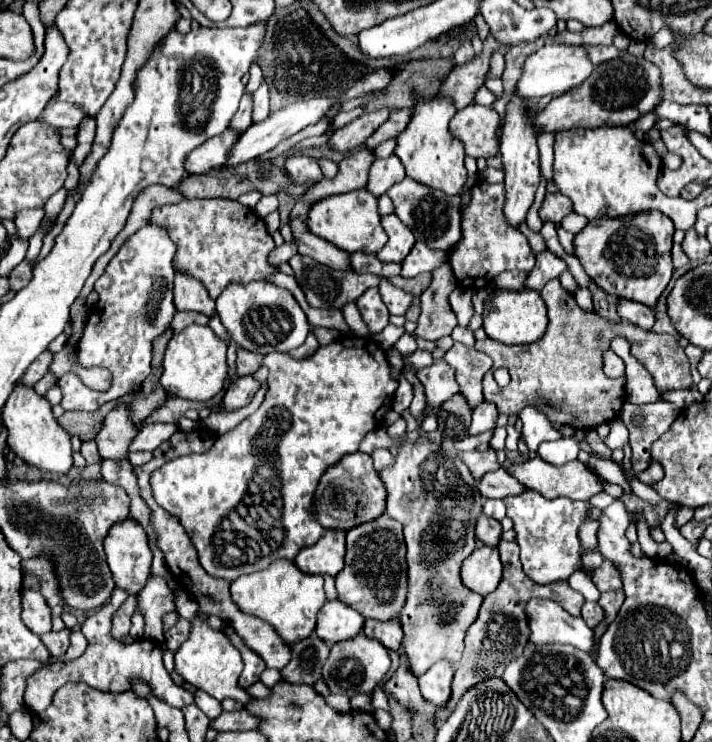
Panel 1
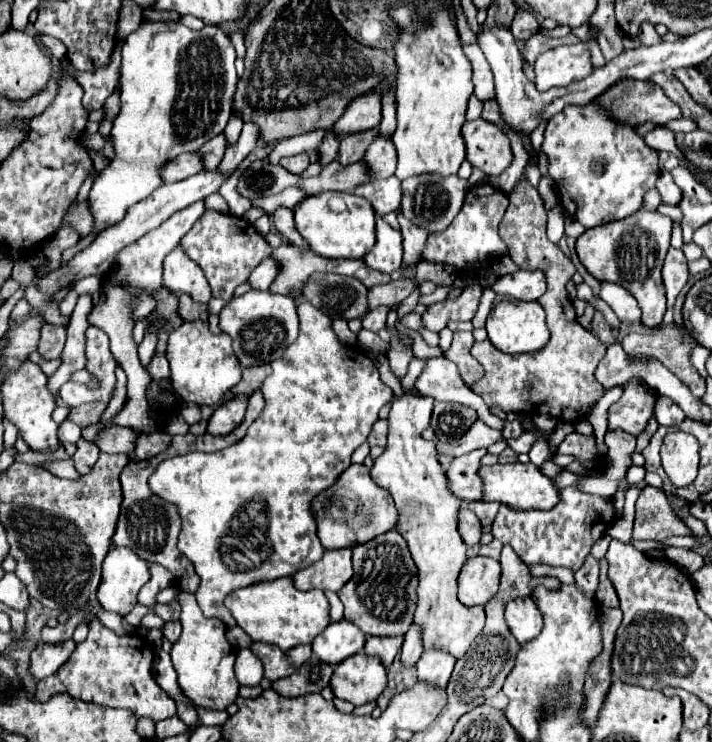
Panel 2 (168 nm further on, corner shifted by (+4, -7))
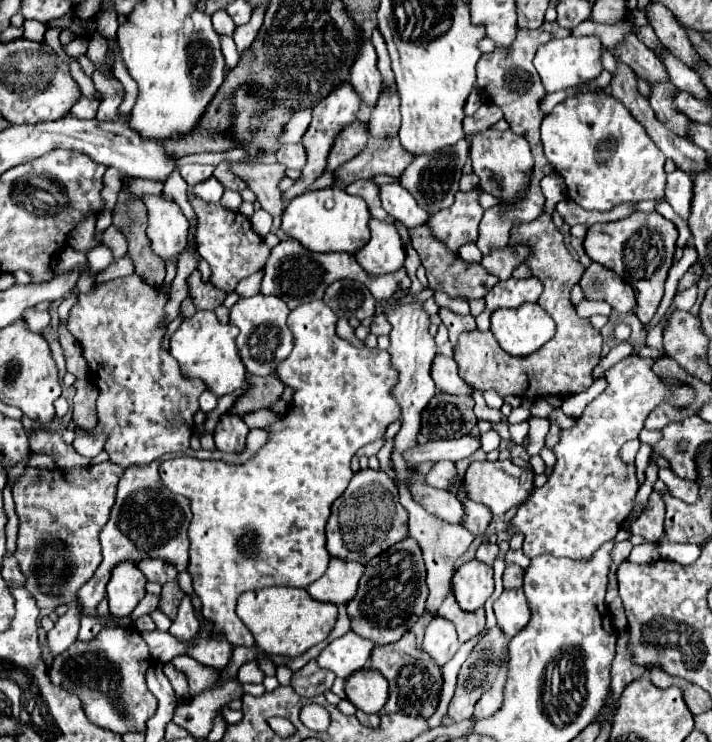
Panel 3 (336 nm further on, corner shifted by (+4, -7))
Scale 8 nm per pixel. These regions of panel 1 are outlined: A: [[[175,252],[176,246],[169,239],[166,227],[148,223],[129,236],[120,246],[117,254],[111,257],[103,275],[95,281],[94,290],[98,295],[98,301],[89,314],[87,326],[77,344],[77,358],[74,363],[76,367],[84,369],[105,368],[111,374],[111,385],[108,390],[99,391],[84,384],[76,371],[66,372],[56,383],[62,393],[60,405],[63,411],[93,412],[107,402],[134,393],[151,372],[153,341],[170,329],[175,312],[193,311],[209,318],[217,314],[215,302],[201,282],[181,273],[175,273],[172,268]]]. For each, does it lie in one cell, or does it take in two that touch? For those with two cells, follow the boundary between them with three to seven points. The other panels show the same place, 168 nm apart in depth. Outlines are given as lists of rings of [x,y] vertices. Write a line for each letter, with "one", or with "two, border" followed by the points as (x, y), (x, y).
A: two, border (176, 273), (173, 278), (172, 289), (174, 308), (177, 311)

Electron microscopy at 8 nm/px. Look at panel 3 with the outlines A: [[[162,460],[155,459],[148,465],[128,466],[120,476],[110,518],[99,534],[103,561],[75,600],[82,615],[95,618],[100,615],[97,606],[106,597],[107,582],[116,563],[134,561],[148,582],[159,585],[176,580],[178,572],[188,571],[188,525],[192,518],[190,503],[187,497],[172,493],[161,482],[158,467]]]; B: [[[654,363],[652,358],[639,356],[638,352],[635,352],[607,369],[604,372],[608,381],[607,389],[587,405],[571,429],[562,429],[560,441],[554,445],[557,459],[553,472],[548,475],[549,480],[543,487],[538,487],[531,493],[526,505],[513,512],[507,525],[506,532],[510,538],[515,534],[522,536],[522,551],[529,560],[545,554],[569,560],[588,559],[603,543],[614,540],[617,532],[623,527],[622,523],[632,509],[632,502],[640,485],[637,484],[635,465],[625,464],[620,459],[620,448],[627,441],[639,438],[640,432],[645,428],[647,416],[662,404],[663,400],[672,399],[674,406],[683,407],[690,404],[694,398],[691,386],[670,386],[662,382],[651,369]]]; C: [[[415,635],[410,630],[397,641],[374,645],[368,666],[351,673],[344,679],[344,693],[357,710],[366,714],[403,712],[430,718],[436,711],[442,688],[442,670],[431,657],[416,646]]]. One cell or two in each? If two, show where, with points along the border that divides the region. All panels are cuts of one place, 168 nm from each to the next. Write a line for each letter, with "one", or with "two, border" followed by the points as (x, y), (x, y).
A: two, border (136, 563), (144, 557), (159, 557), (172, 564), (178, 571)
B: one
C: two, border (367, 667), (375, 669), (387, 684), (387, 700), (378, 712)

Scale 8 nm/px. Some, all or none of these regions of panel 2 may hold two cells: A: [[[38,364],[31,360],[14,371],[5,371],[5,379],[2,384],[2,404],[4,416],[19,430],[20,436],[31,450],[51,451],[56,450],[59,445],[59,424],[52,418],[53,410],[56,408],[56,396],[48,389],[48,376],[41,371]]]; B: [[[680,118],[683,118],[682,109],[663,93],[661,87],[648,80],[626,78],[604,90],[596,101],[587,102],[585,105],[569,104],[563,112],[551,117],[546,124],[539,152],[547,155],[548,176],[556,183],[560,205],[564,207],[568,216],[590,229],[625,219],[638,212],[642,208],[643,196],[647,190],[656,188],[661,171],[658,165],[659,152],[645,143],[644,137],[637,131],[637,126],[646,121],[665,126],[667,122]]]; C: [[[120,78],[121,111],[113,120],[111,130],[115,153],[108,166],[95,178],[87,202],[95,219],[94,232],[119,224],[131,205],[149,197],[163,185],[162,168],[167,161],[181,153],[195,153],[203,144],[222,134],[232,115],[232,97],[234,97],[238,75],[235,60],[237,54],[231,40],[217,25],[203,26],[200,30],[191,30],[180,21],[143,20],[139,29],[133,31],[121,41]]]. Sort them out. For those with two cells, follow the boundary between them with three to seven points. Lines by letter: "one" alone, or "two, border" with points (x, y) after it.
A: one
B: two, border (595, 101), (602, 107), (605, 107), (617, 122), (636, 126)
C: one

